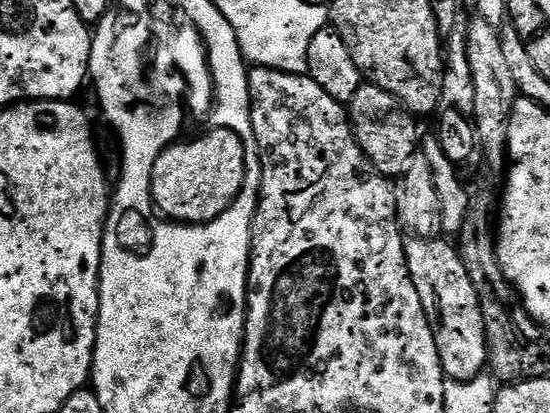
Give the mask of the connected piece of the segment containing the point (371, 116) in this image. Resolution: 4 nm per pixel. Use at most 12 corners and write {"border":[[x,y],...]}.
{"border":[[364,84],[348,104],[374,167],[401,179],[420,154],[415,115]]}

